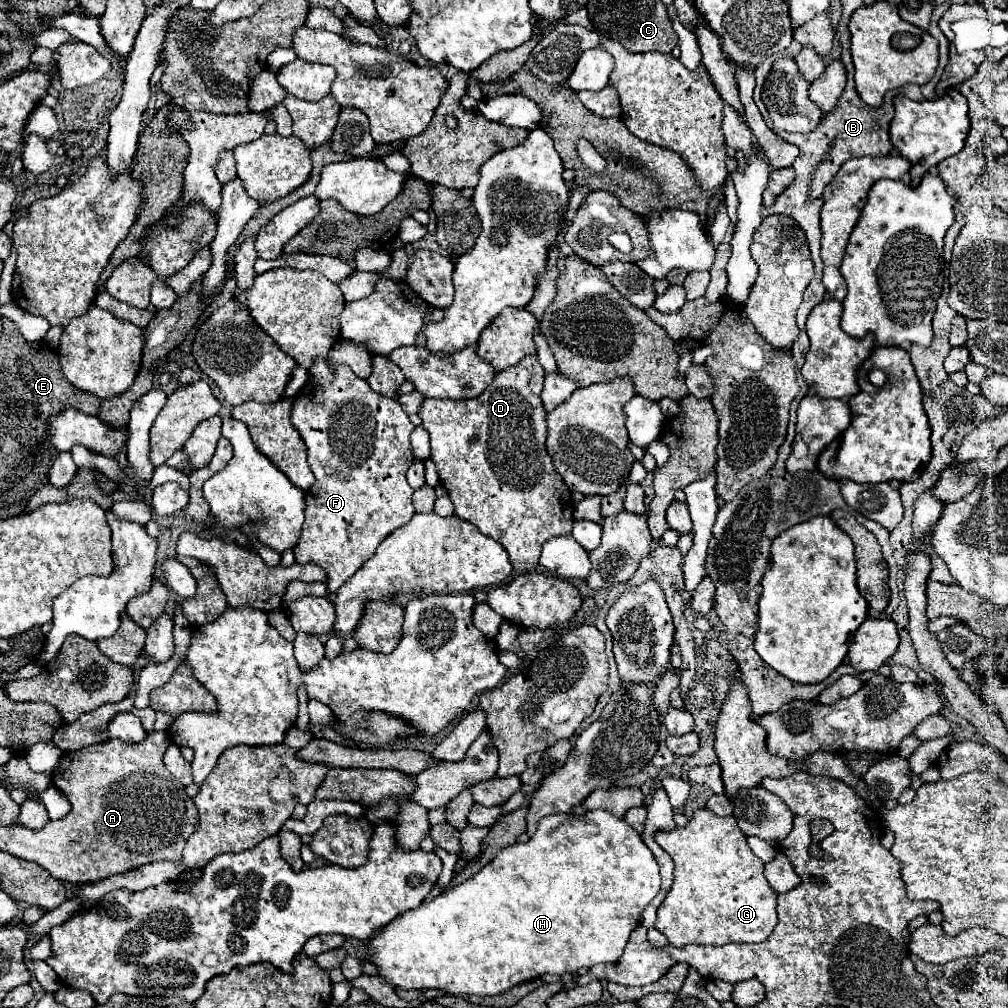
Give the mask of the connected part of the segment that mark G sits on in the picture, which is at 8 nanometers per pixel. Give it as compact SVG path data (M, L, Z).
M710 809L694 813L686 827L674 833L658 833L658 845L674 859L674 883L658 909L656 929L666 935L674 947L682 945L726 945L726 943L762 943L776 925L776 893L764 877L764 861L760 861L740 833L734 817L718 817Z

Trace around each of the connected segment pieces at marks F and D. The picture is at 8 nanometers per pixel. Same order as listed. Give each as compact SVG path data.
M322 359L322 361L316 361L312 367L310 367L310 379L308 383L300 389L302 393L296 395L296 401L294 401L294 409L292 409L292 425L300 431L306 447L308 447L308 463L310 463L310 469L316 477L314 485L306 491L306 521L304 521L304 527L302 527L302 537L298 541L298 545L294 547L294 559L300 563L300 565L306 565L306 563L314 563L318 567L322 567L328 575L328 591L330 593L336 593L372 555L374 551L378 549L378 545L384 541L386 535L390 535L394 529L402 527L404 523L410 521L410 517L414 515L414 507L412 507L412 493L414 489L408 485L406 481L406 469L410 463L414 463L414 455L412 455L412 449L410 449L410 433L414 431L414 425L410 423L408 415L404 413L402 405L398 403L398 399L394 397L384 397L376 391L370 389L370 385L356 377L348 367L338 367L336 369L338 373L332 375L330 369L328 369L328 359Z
M536 355L526 357L516 367L496 373L492 385L474 399L426 399L418 411L422 427L430 433L432 461L440 475L442 487L448 491L448 497L454 503L454 515L464 521L470 521L480 529L480 533L492 537L510 555L510 563L516 573L534 571L542 553L544 541L568 535L572 531L572 495L566 489L560 473L554 469L554 463L546 451L546 411L540 401L540 391L544 383L544 369L538 363Z

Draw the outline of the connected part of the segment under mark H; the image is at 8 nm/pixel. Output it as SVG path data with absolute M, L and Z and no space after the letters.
M588 811L582 817L574 817L568 813L566 815L548 815L538 823L538 829L528 843L516 843L508 849L502 849L472 879L452 887L446 893L440 893L432 901L422 903L418 909L406 911L406 913L398 915L394 921L390 921L374 939L368 941L368 955L372 957L372 963L378 967L378 975L382 975L392 987L444 989L446 993L458 995L458 997L500 995L500 993L512 989L514 985L536 979L544 973L562 975L562 973L576 973L582 967L592 967L598 963L616 963L624 953L630 933L640 925L640 913L652 901L652 897L658 893L658 889L660 889L658 863L654 861L654 855L644 845L640 835L630 825L626 825L624 819L618 819L606 811Z

